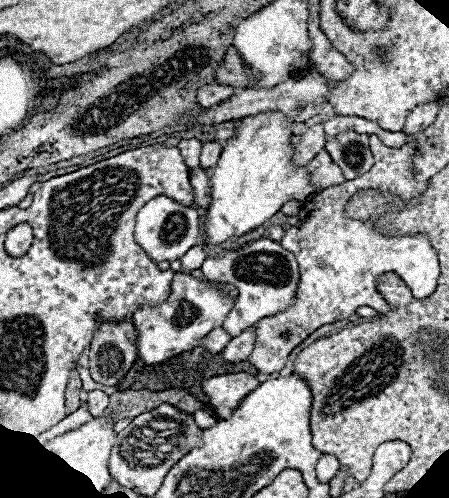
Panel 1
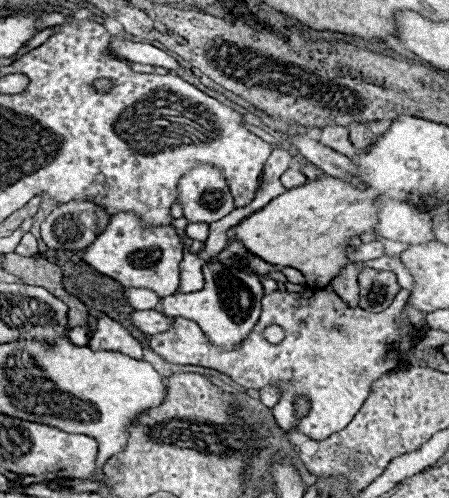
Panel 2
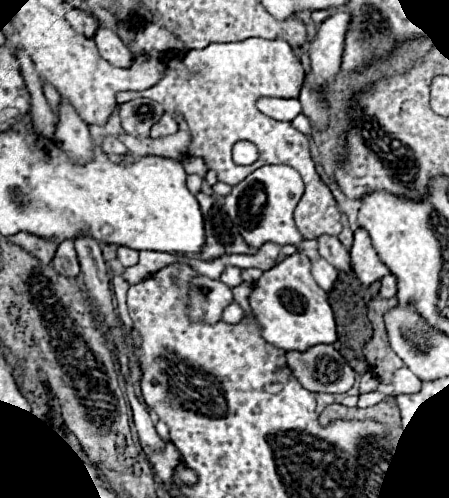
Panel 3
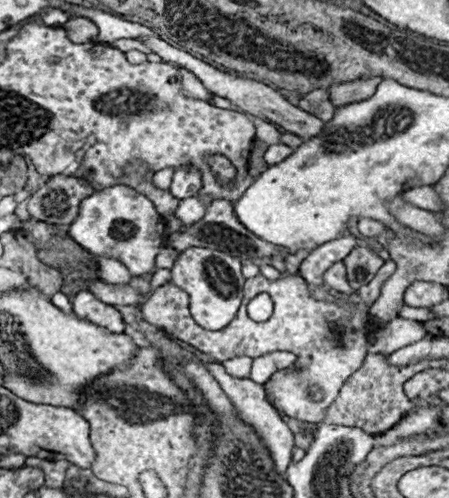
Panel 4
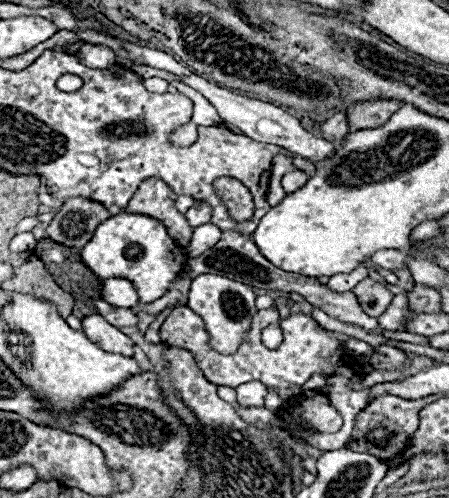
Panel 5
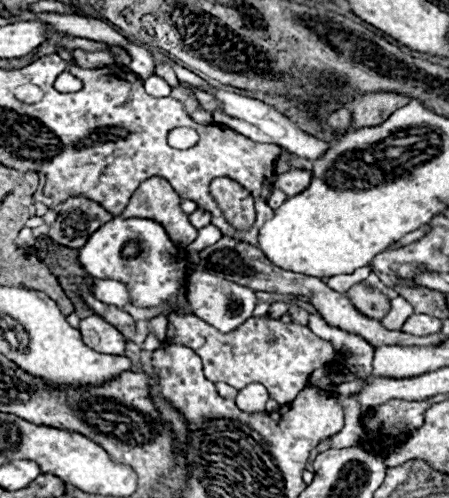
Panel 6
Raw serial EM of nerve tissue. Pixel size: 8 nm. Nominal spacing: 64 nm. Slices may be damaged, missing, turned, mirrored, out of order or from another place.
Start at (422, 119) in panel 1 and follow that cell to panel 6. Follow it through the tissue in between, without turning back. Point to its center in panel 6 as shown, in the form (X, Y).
(418, 325)

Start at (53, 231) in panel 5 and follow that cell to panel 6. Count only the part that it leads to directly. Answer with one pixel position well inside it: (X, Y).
(79, 218)

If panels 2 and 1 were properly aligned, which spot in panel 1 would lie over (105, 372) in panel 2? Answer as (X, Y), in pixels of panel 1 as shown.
(245, 419)

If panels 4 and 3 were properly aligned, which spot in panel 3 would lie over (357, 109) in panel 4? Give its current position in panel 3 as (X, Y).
(39, 233)

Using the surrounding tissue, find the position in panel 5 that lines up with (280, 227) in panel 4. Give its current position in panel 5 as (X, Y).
(294, 254)

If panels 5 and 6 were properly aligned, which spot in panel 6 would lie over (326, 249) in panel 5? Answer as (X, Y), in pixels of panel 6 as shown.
(326, 249)

